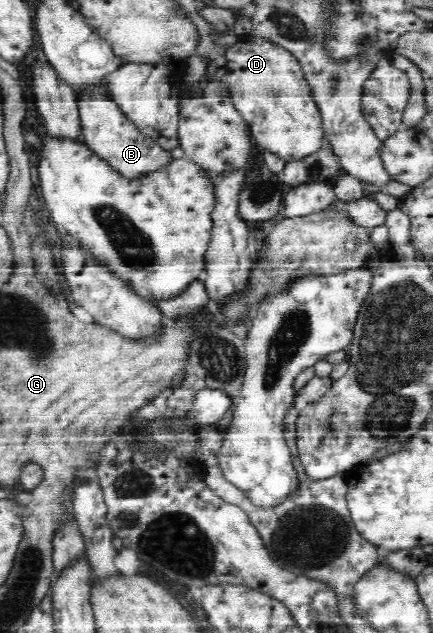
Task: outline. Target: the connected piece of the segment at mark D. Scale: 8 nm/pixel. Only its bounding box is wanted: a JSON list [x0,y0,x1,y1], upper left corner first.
[220,35,327,162]

